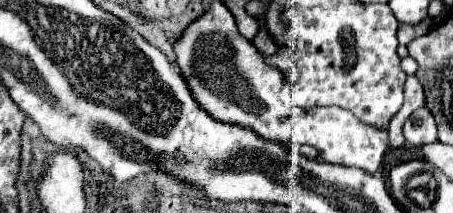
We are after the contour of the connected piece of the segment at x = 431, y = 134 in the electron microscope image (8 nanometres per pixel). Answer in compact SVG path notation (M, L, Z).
M427 106L415 110L403 126L403 136L409 146L421 146L437 140L437 124Z

